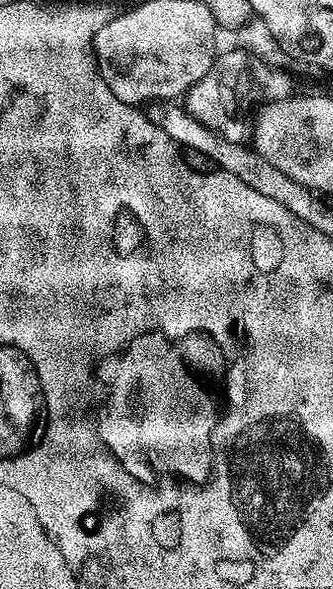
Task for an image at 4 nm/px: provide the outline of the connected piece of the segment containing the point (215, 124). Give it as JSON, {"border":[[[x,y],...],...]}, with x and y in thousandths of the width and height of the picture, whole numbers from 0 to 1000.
{"border":[[[709,87],[682,93],[658,93],[646,98],[643,109],[625,117],[625,124],[613,124],[613,131],[601,131],[601,138],[589,138],[589,144],[577,144],[577,151],[559,154],[553,180],[568,195],[583,199],[589,205],[601,205],[601,212],[637,219],[652,229],[667,229],[700,243],[739,243],[745,236],[739,188],[754,187],[751,190],[760,190],[778,171],[826,171],[868,163],[874,154],[865,127],[856,119],[823,119],[811,112],[796,110],[796,107],[775,105],[742,87]]]}

